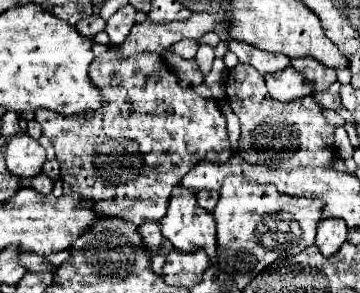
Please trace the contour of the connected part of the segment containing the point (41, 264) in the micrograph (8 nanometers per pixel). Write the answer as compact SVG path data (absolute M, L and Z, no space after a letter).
M23 253L19 255L19 259L29 271L53 271L55 269L45 257L39 257L37 253Z

